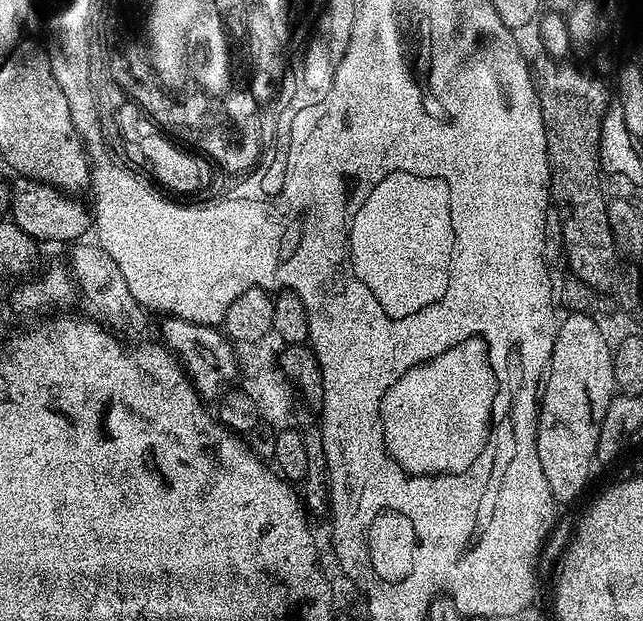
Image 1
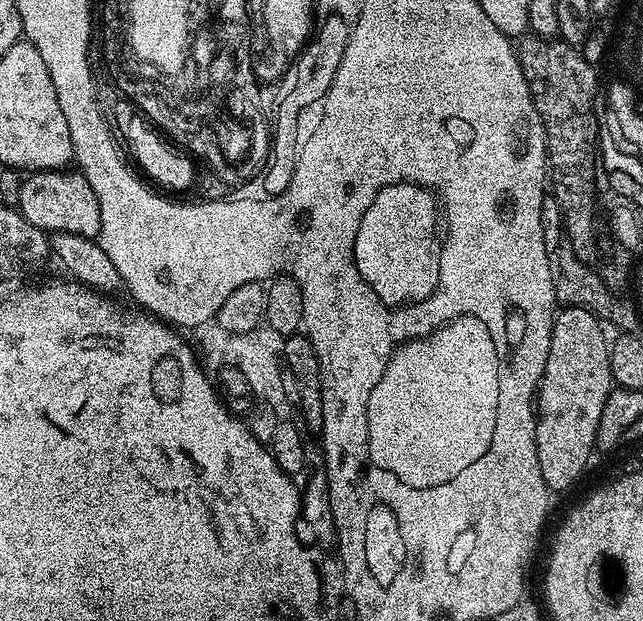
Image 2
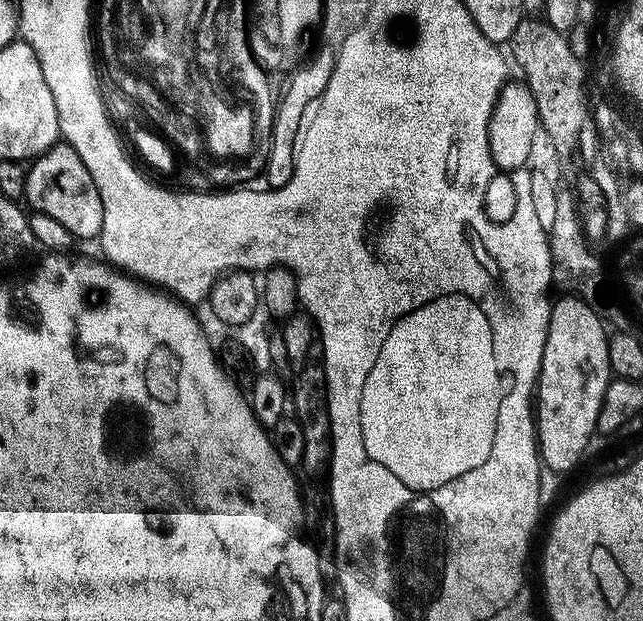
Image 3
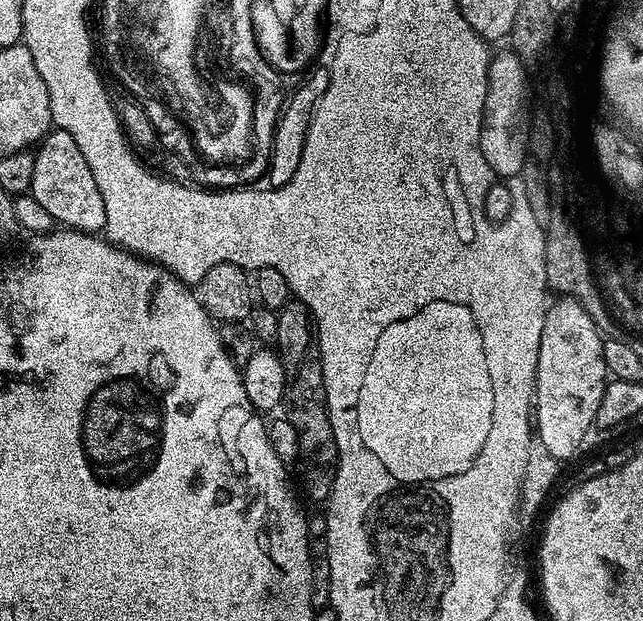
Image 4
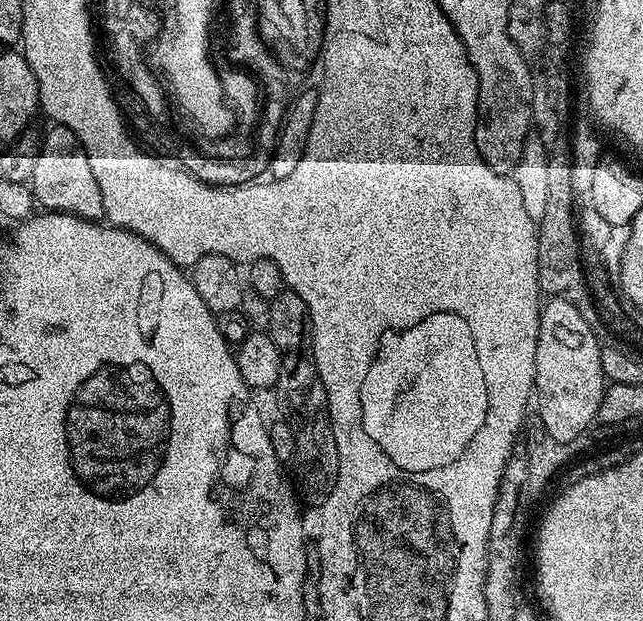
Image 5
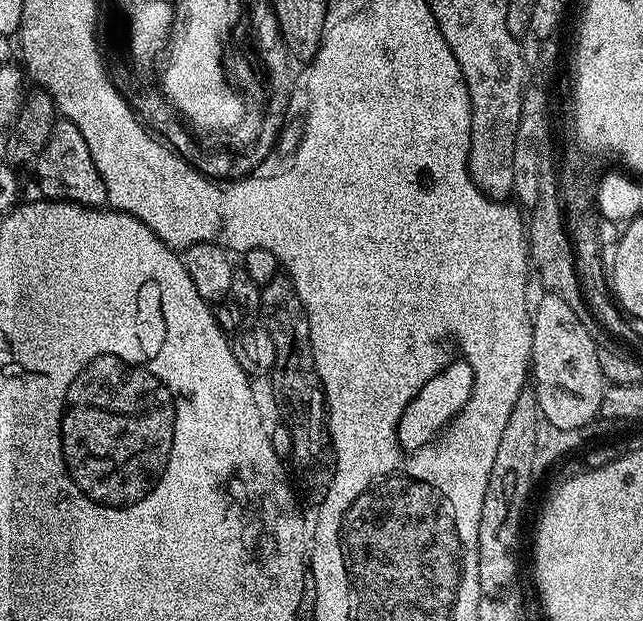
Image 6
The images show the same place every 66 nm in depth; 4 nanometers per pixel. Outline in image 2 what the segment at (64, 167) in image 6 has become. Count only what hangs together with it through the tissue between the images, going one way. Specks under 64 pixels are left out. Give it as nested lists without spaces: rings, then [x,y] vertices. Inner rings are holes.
[[[45,170],[33,172],[23,177],[24,185],[18,205],[30,226],[40,228],[45,234],[69,232],[99,237],[102,226],[102,214],[98,210],[98,194],[92,187],[92,181],[79,177],[78,170]]]

